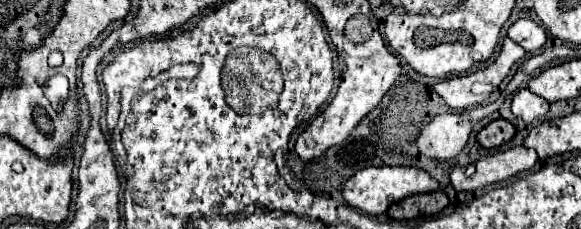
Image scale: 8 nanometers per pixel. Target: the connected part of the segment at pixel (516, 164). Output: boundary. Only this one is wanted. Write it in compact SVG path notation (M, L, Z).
M516 145L476 161L474 163L476 171L470 177L466 175L464 167L454 167L450 173L450 181L458 191L476 191L478 187L484 187L488 183L504 181L520 171L532 169L536 161L538 161L538 155L534 149Z

